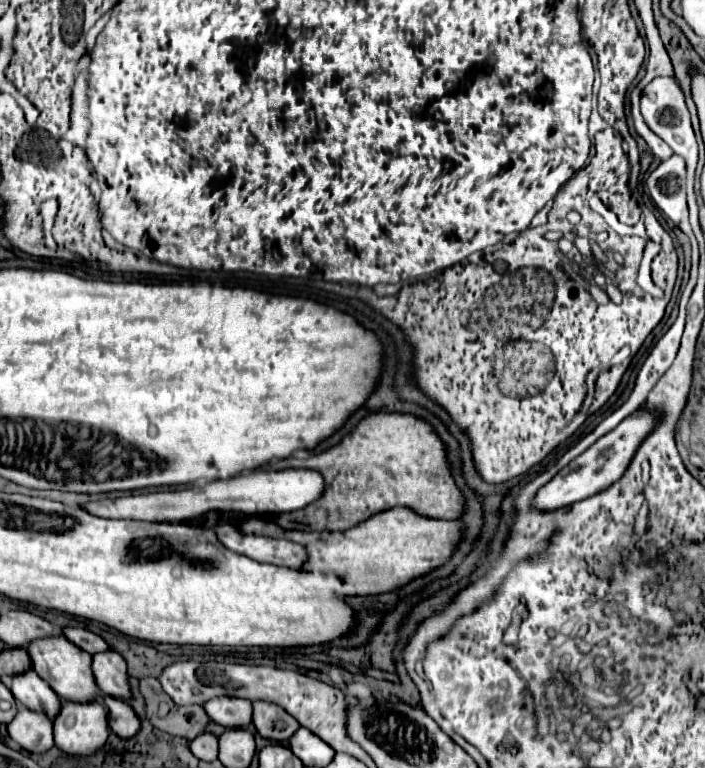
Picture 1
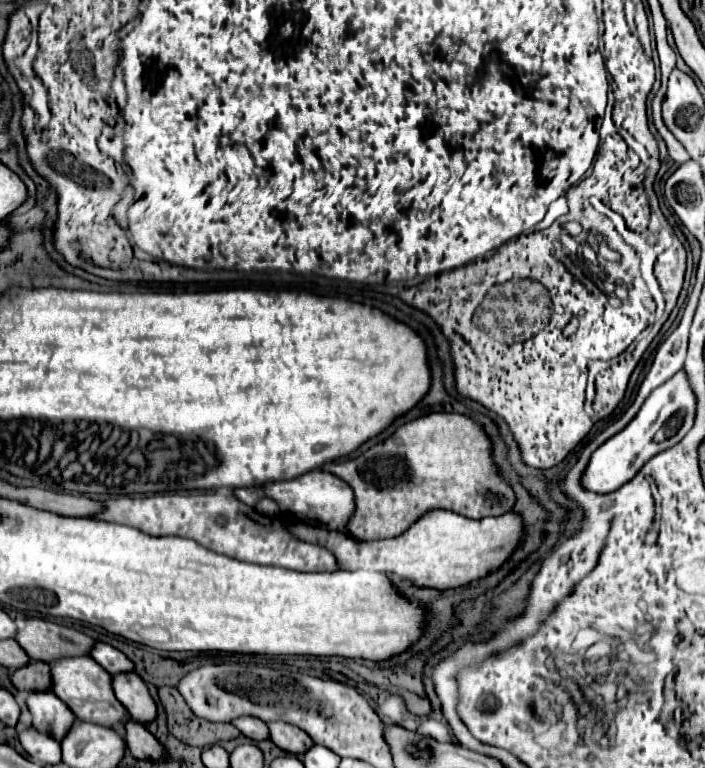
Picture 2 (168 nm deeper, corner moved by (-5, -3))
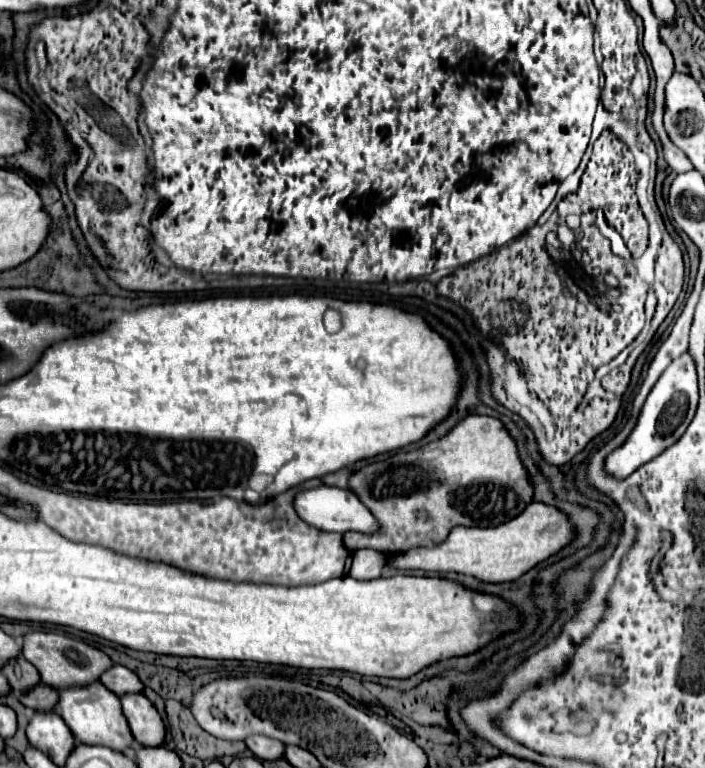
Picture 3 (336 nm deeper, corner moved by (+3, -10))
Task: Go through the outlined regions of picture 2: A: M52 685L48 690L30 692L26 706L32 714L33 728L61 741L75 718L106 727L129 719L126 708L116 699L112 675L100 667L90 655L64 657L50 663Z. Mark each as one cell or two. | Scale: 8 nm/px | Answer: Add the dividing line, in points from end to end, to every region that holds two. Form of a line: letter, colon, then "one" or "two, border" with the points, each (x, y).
A: two, border (49, 688), (67, 705), (75, 717)

